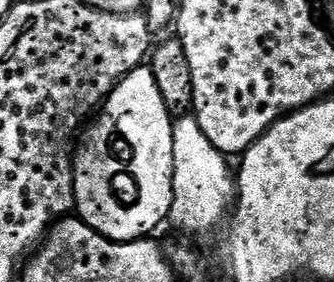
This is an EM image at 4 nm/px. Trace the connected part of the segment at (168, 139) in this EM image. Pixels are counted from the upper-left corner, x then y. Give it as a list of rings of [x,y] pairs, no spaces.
[[[149,65],[136,67],[119,80],[118,87],[106,97],[93,122],[94,127],[85,131],[86,139],[79,150],[77,147],[74,158],[77,217],[114,242],[137,242],[139,238],[153,235],[153,230],[169,219],[172,208],[172,132],[175,119],[164,104],[164,96],[160,96],[160,88],[156,88],[156,76]]]

